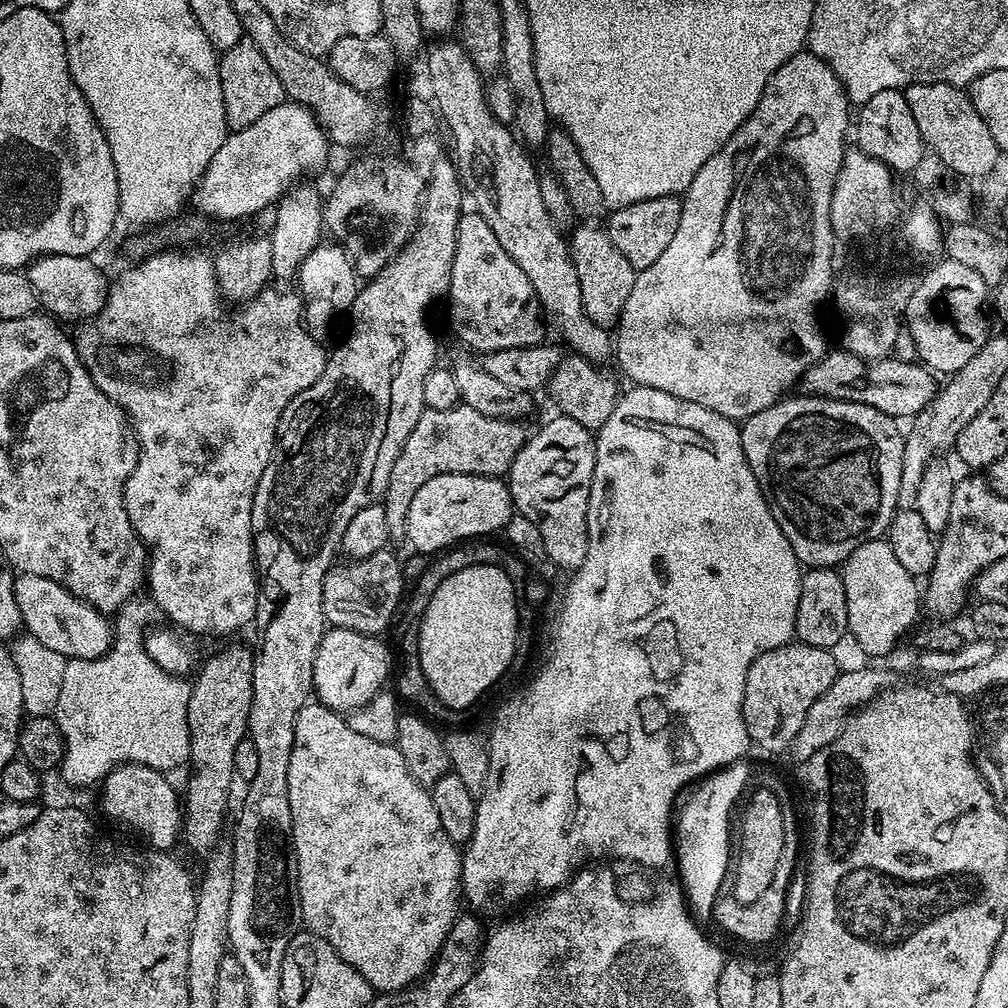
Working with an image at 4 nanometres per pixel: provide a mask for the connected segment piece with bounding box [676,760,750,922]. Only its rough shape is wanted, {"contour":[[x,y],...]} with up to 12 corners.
{"contour":[[744,760],[709,773],[678,814],[689,909],[711,919],[730,870]]}

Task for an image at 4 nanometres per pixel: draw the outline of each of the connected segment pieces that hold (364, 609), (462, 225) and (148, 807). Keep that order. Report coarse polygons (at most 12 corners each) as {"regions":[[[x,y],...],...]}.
{"regions":[[[392,550],[333,563],[331,627],[380,634],[406,596]],[[475,210],[446,297],[477,354],[545,339],[536,291]],[[121,764],[99,785],[110,819],[171,849],[182,808],[165,773]]]}

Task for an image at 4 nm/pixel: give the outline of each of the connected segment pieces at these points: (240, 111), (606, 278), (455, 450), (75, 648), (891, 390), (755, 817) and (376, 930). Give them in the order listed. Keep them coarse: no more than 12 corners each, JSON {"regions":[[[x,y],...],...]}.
{"regions":[[[247,38],[220,56],[233,132],[285,103],[282,82]],[[580,222],[570,251],[582,306],[615,329],[638,269],[607,227]],[[460,402],[427,409],[390,470],[393,541],[432,476],[503,477],[526,431]],[[19,573],[27,635],[67,658],[112,645],[105,613],[58,582]],[[825,351],[803,395],[917,416],[937,394],[919,362]],[[747,797],[730,895],[762,898],[782,858],[782,806]],[[298,710],[299,919],[377,993],[428,973],[461,849],[395,744]]]}

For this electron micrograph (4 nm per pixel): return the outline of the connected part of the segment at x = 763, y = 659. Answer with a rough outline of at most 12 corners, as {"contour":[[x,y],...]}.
{"contour":[[793,642],[746,674],[749,741],[787,753],[838,667]]}

